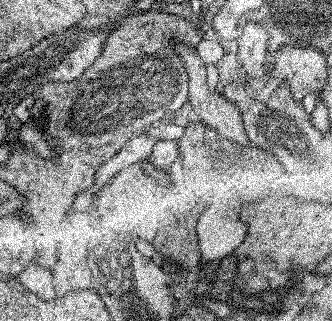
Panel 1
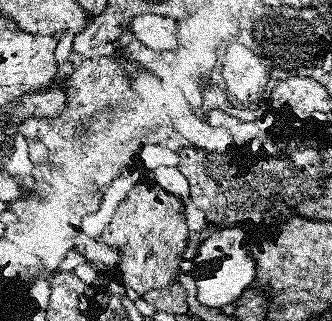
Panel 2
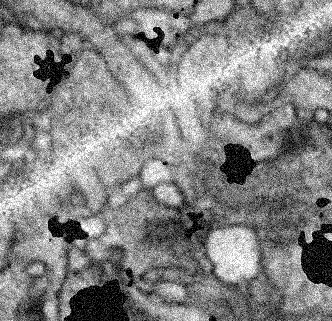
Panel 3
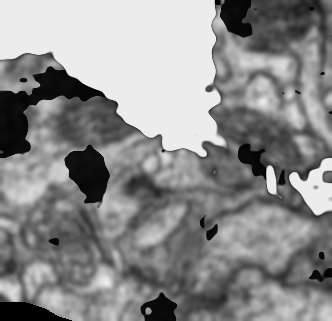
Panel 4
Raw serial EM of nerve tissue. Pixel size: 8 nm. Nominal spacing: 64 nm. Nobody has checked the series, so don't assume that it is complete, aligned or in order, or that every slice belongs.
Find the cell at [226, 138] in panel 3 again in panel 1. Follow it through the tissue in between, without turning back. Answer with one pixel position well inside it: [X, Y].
[284, 130]

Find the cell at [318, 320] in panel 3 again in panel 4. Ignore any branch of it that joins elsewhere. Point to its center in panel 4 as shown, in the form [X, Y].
[256, 234]

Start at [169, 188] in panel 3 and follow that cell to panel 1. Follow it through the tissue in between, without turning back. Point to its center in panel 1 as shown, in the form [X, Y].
[165, 154]

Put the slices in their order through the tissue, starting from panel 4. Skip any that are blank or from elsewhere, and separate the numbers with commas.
4, 1, 2, 3

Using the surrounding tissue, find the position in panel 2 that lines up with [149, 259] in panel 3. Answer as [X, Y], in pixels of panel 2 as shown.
[147, 275]

